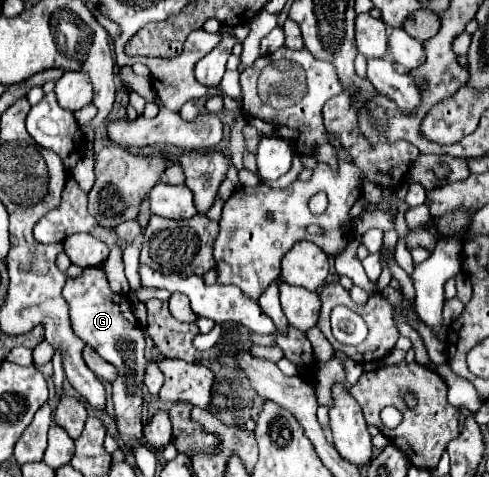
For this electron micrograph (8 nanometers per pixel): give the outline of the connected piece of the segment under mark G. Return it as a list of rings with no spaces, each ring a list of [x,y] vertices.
[[[100,267],[84,269],[80,277],[68,279],[62,295],[70,305],[70,321],[74,333],[118,370],[118,377],[112,382],[116,425],[122,443],[132,451],[136,443],[142,443],[142,375],[146,367],[144,331],[134,317],[130,301],[124,295],[110,291]]]

